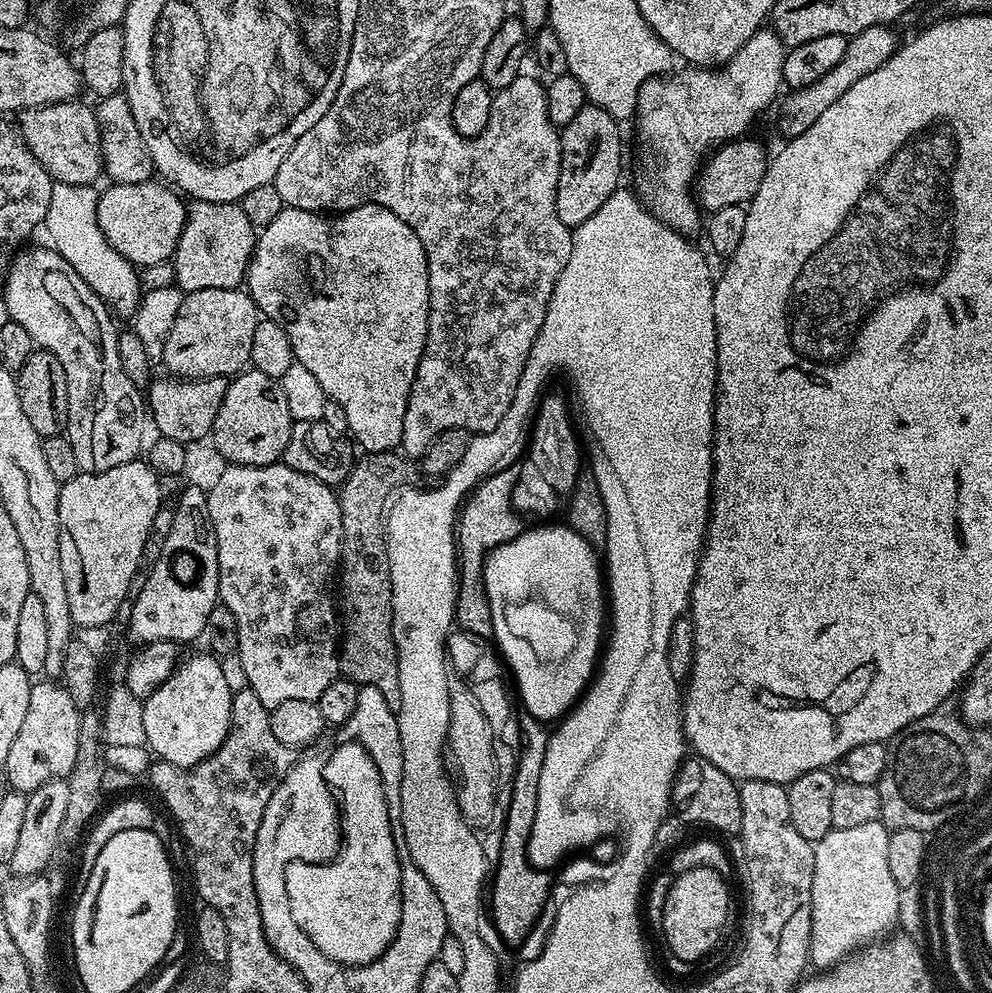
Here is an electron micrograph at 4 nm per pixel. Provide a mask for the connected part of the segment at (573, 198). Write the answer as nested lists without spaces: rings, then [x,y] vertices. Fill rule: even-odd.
[[[588,102],[560,133],[560,173],[556,191],[558,218],[566,227],[575,229],[590,214],[598,214],[598,206],[621,187],[620,180],[620,128],[621,125],[606,110]]]

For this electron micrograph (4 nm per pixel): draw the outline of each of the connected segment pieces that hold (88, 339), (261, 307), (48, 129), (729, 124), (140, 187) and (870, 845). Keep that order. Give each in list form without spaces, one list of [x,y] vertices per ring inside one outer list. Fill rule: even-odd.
[[[27,248],[17,251],[8,265],[8,274],[2,280],[2,299],[8,307],[11,319],[18,322],[18,326],[24,327],[26,334],[30,334],[33,345],[54,354],[54,358],[62,362],[68,395],[66,435],[70,446],[74,446],[80,471],[114,470],[114,466],[122,466],[141,455],[140,443],[144,440],[144,424],[140,419],[143,416],[145,419],[146,416],[146,400],[141,389],[132,384],[130,378],[126,378],[126,370],[122,370],[122,358],[118,354],[120,332],[118,327],[116,328],[117,321],[104,300],[55,248]]]
[[[363,204],[339,214],[307,212],[301,208],[285,206],[278,214],[278,218],[274,218],[274,222],[270,222],[270,226],[266,226],[259,233],[256,248],[252,252],[252,260],[248,264],[246,291],[252,297],[263,319],[278,322],[278,326],[286,330],[290,338],[290,346],[296,355],[295,363],[306,366],[306,370],[310,370],[310,374],[318,378],[329,400],[338,402],[338,406],[342,406],[351,439],[359,447],[361,444],[365,453],[390,452],[399,449],[402,426],[406,422],[408,395],[428,337],[428,259],[422,242],[418,242],[418,234],[414,234],[414,230],[410,230],[410,226],[406,226],[406,222],[398,218],[398,214],[377,204]]]
[[[79,99],[63,100],[57,104],[43,104],[40,108],[26,108],[19,113],[18,131],[30,154],[38,158],[53,181],[95,185],[104,170],[98,118],[91,107],[80,103]]]
[[[761,27],[759,32],[755,32],[750,38],[750,42],[746,42],[746,46],[742,46],[742,50],[738,50],[734,54],[734,58],[730,58],[727,64],[721,68],[697,68],[695,66],[684,66],[684,69],[673,71],[671,74],[663,76],[654,76],[651,80],[646,81],[638,90],[638,102],[636,103],[636,115],[634,117],[634,125],[636,124],[636,132],[640,135],[640,173],[636,176],[635,191],[638,193],[643,205],[652,212],[666,226],[670,226],[676,232],[681,232],[686,237],[695,237],[695,232],[702,228],[702,218],[700,222],[701,209],[698,207],[698,201],[694,195],[694,185],[704,164],[706,157],[713,150],[722,144],[729,143],[733,140],[739,140],[745,135],[744,132],[756,120],[759,112],[764,112],[772,104],[772,99],[776,95],[781,95],[780,88],[784,84],[784,58],[786,49],[784,43],[778,38],[778,34],[772,31],[771,27]]]
[[[150,179],[137,184],[112,184],[99,193],[98,222],[104,237],[116,247],[118,254],[137,266],[171,261],[188,217],[185,201],[167,183],[156,183]]]
[[[880,820],[866,822],[866,826],[850,826],[849,828],[833,828],[815,845],[816,853],[814,854],[814,890],[812,891],[812,941],[808,955],[813,965],[817,964],[817,969],[827,970],[833,964],[839,964],[846,956],[852,955],[853,952],[873,943],[877,938],[891,933],[896,924],[896,919],[900,916],[900,895],[902,889],[896,883],[893,875],[890,874],[889,867],[889,847],[888,838],[890,832]]]

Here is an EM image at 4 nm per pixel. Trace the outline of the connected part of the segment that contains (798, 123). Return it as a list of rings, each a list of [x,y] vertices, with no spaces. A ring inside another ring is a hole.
[[[887,24],[870,26],[870,30],[862,30],[857,36],[849,39],[846,54],[842,54],[842,62],[838,62],[838,66],[834,66],[834,70],[830,70],[818,82],[812,82],[810,86],[789,91],[787,93],[789,96],[783,97],[784,105],[780,108],[780,132],[784,138],[806,134],[806,130],[810,130],[810,126],[814,126],[814,122],[818,122],[818,117],[833,102],[838,102],[838,98],[842,98],[842,94],[846,94],[846,90],[850,90],[850,86],[854,86],[854,82],[858,82],[858,78],[866,78],[866,74],[874,74],[874,70],[878,70],[878,66],[887,62],[896,53],[898,47],[898,39],[896,40],[892,31],[893,29]]]

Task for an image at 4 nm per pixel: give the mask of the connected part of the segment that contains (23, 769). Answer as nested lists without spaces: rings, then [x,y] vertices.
[[[44,678],[33,683],[30,690],[30,706],[26,710],[26,719],[23,720],[14,742],[10,742],[10,754],[6,754],[7,787],[13,792],[36,792],[42,785],[50,784],[53,780],[67,778],[72,772],[74,762],[78,758],[78,734],[80,733],[80,717],[82,709],[76,705],[74,698],[70,698],[63,683],[53,682]]]

